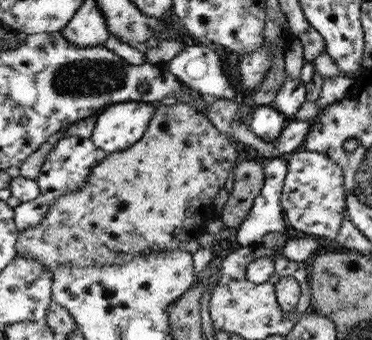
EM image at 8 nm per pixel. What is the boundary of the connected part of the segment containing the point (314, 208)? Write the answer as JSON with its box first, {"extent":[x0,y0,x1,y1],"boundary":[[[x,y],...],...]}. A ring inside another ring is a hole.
{"extent":[282,149,349,239],"boundary":[[[299,149],[288,155],[289,173],[285,179],[285,189],[282,191],[282,208],[285,221],[293,232],[313,236],[314,238],[337,239],[342,229],[344,219],[349,218],[346,210],[346,189],[344,188],[344,169],[331,161],[321,152]]]}

